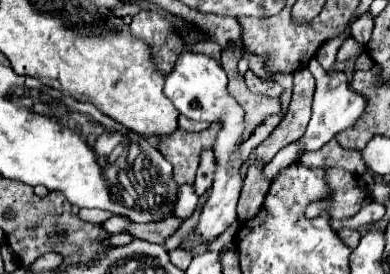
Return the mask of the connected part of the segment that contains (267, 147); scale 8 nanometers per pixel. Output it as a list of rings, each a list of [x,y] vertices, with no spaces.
[[[302,68],[294,74],[294,88],[292,88],[292,102],[288,106],[286,118],[280,126],[258,146],[260,160],[270,162],[274,154],[284,148],[286,144],[304,136],[306,126],[312,116],[312,98],[314,98],[316,80],[308,68]]]

